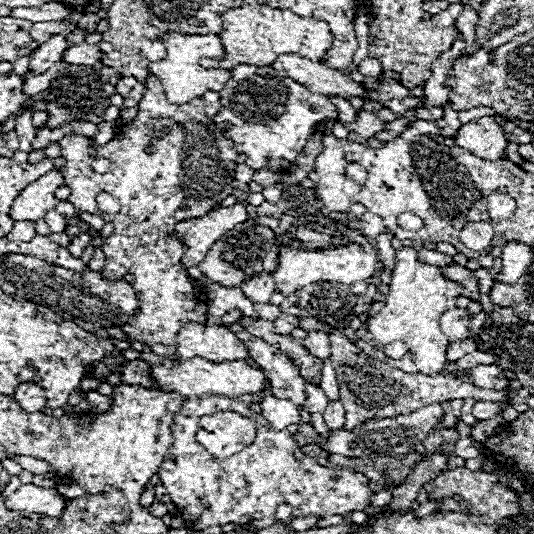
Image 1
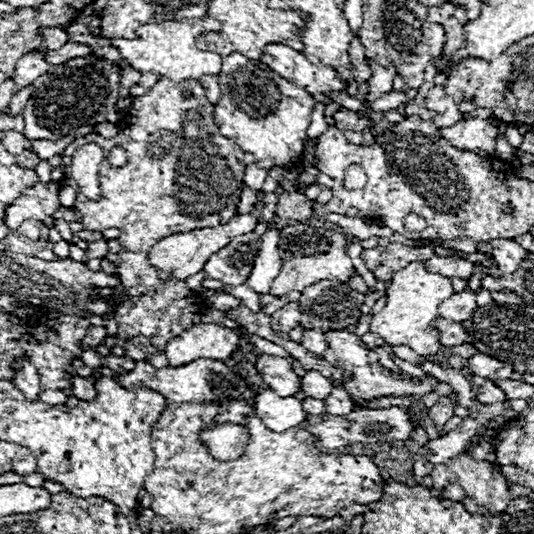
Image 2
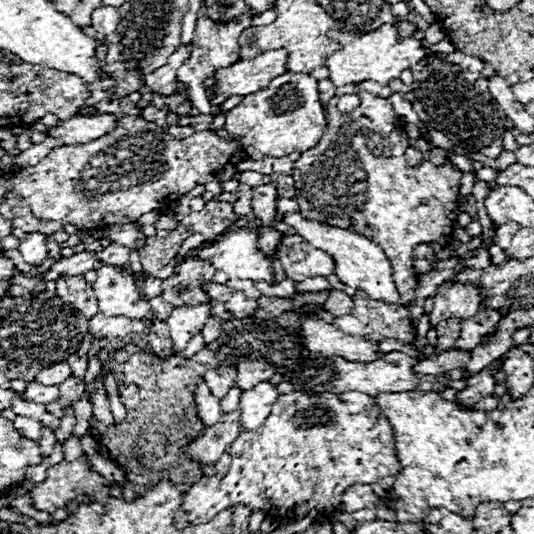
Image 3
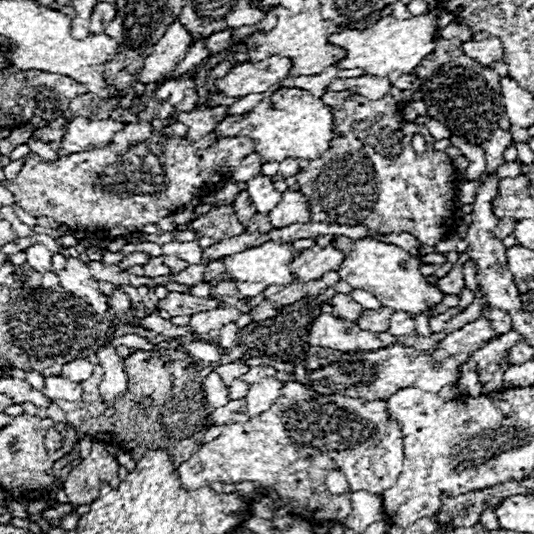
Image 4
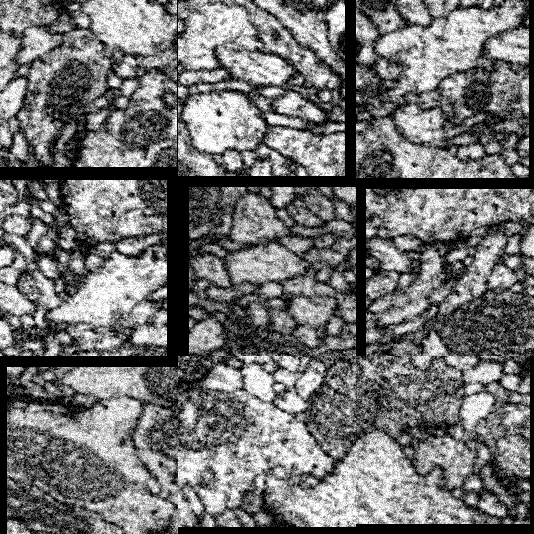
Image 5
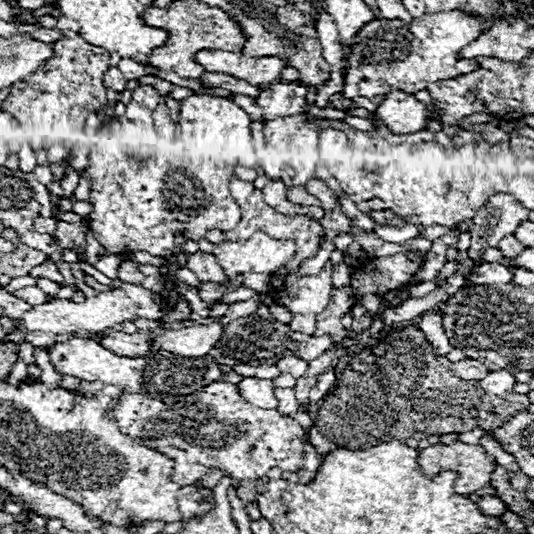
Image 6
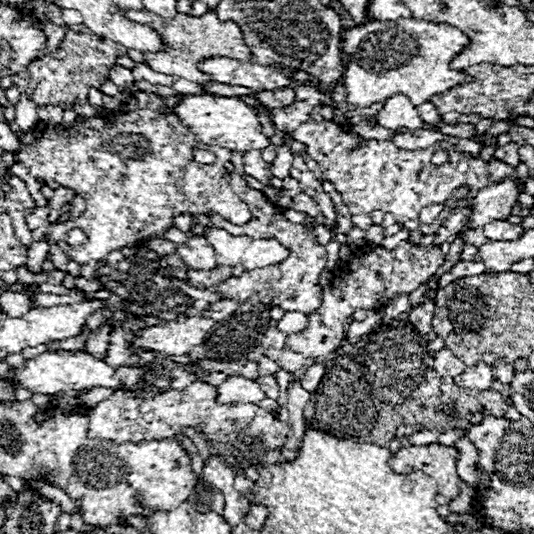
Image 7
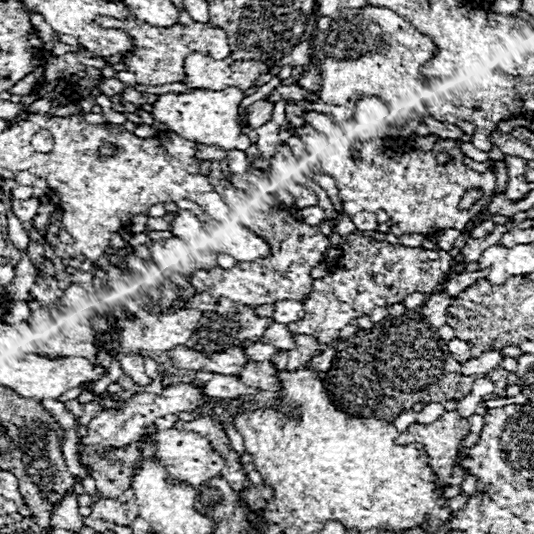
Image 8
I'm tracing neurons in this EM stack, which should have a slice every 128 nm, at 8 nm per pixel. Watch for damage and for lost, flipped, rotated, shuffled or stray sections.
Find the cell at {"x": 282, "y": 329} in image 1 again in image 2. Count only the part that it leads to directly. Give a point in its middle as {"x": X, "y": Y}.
{"x": 287, "y": 319}

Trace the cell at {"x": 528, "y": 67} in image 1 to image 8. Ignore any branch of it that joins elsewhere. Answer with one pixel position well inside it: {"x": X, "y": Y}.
{"x": 483, "y": 98}

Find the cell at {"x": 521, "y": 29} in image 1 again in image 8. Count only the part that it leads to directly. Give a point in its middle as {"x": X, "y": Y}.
{"x": 379, "y": 51}

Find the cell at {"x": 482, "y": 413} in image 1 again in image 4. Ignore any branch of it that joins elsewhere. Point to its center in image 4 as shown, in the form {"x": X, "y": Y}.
{"x": 55, "y": 388}

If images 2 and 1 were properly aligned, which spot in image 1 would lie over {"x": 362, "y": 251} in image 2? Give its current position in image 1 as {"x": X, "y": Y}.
{"x": 360, "y": 249}

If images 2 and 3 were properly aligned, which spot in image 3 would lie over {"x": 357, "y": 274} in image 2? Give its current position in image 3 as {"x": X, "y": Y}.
{"x": 171, "y": 262}

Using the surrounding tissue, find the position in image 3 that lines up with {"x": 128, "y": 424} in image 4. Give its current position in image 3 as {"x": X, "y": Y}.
{"x": 122, "y": 433}

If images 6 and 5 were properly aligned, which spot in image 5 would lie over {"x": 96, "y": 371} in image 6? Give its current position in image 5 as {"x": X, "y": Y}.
{"x": 93, "y": 387}

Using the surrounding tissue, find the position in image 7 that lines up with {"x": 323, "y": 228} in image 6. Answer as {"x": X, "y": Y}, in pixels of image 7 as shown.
{"x": 323, "y": 237}

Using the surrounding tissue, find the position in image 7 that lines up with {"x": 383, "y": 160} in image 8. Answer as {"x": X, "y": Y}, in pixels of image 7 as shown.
{"x": 384, "y": 163}

